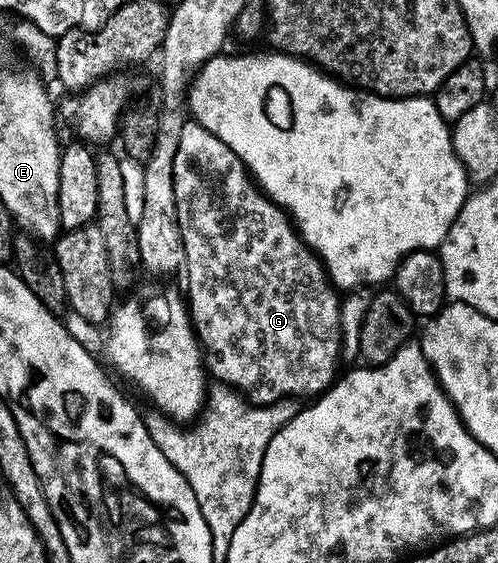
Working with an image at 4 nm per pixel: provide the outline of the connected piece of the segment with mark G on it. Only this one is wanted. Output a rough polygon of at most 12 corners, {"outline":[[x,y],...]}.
{"outline":[[175,151],[187,309],[250,403],[338,377],[338,291],[243,160]]}

